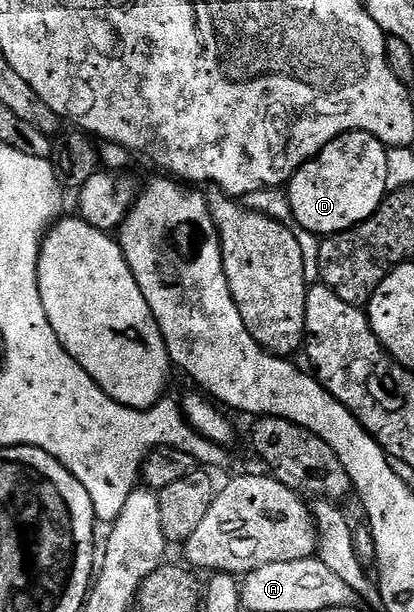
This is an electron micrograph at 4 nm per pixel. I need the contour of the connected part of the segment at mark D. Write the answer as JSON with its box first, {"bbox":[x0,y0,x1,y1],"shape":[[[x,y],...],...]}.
{"bbox":[288,131,388,237],"shape":[[[349,131],[340,137],[336,137],[324,149],[315,155],[309,163],[299,167],[288,184],[288,194],[294,222],[301,230],[310,231],[312,234],[325,237],[335,235],[341,231],[352,229],[360,225],[368,217],[376,213],[376,209],[382,204],[388,192],[388,148],[381,143],[372,133],[363,131]]]}

